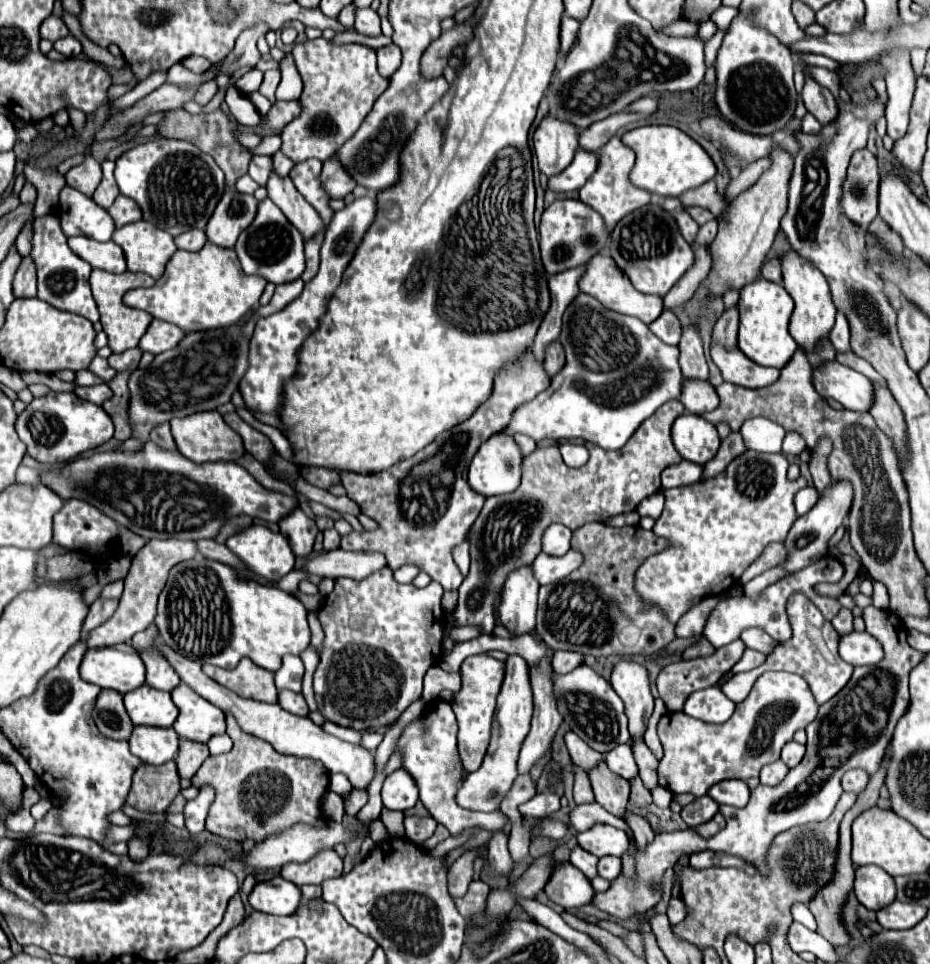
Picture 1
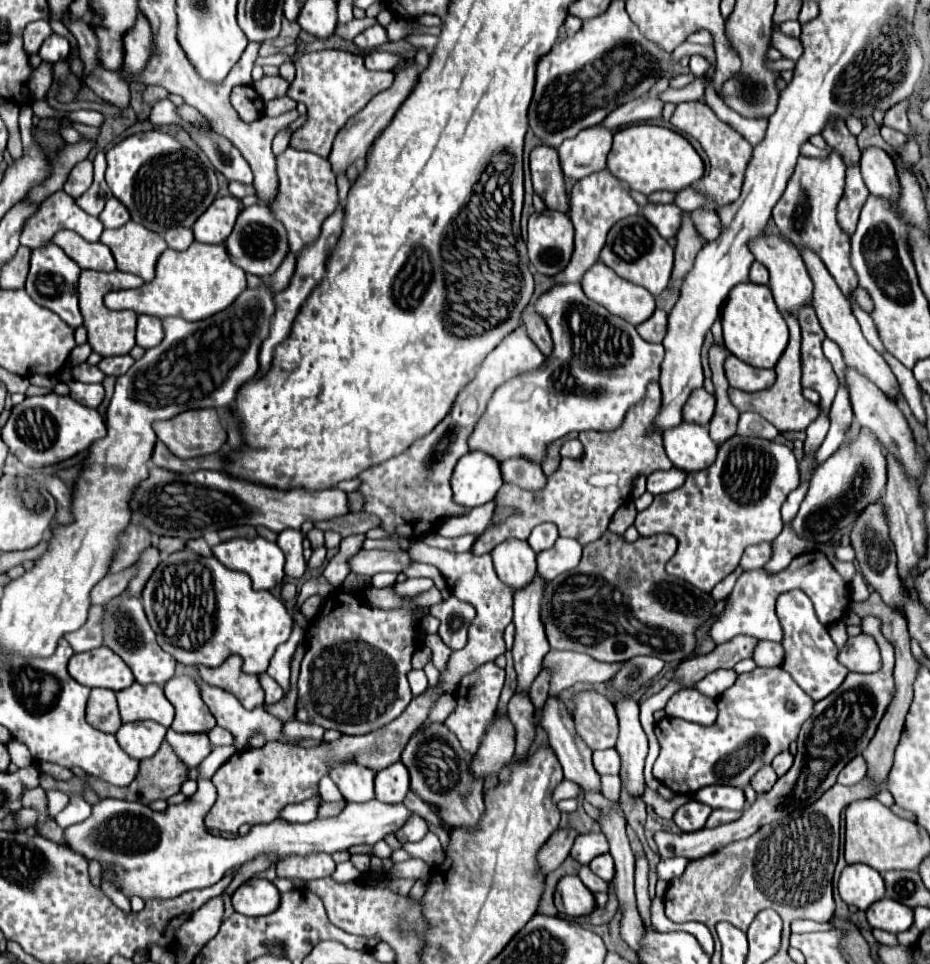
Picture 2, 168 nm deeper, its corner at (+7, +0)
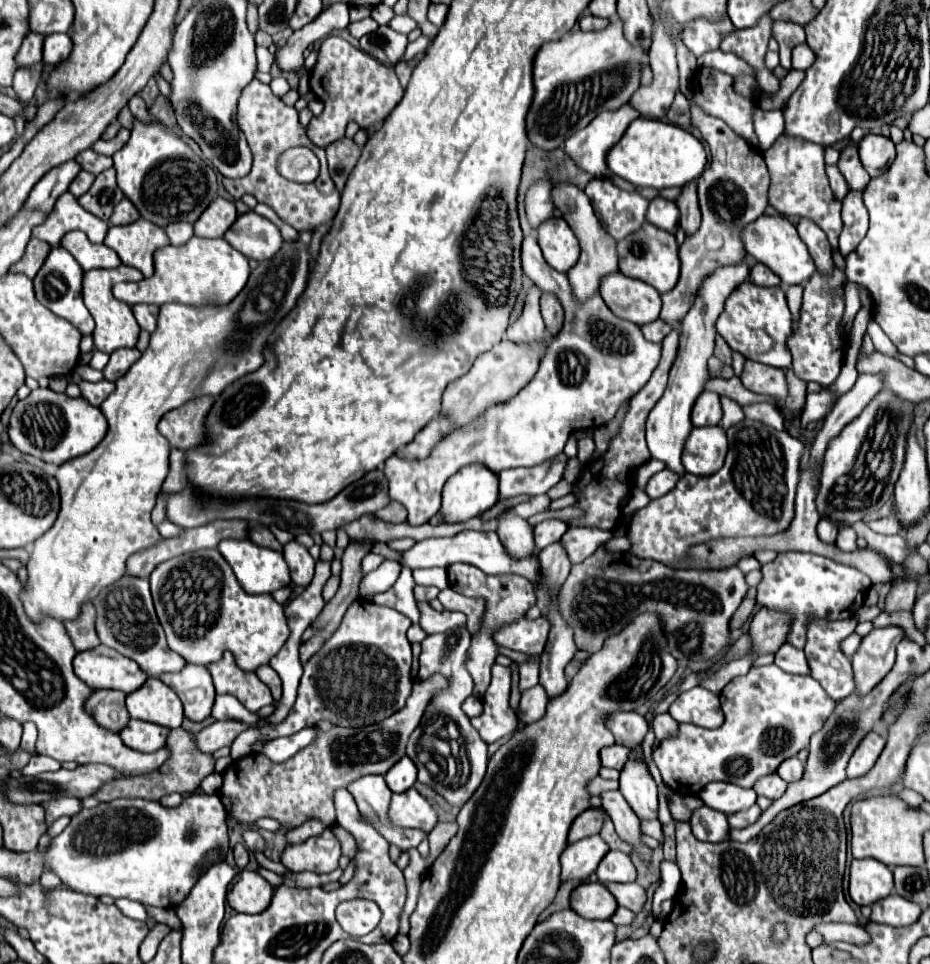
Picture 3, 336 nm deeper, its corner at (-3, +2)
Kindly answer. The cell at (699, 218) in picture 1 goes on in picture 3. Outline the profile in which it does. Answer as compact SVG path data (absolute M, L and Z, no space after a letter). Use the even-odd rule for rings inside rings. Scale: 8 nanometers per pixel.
M764 214L758 220L750 222L742 230L742 242L750 256L754 256L758 262L766 264L774 274L780 276L782 288L788 288L794 284L806 284L810 280L810 276L816 272L816 266L814 266L804 242L800 240L796 226L784 216L766 216Z

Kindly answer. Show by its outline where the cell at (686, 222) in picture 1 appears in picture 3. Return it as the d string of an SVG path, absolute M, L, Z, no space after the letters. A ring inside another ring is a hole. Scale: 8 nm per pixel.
M654 198L648 206L646 220L662 230L668 230L670 234L676 234L678 220L680 220L680 212L678 212L676 202L666 200L666 198Z

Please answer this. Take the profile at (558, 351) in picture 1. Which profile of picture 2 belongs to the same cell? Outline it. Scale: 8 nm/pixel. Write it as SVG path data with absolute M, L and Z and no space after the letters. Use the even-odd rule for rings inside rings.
M526 308L522 312L522 320L524 320L524 326L526 326L526 332L528 336L532 338L532 342L540 348L540 352L544 356L548 356L552 352L552 338L550 338L550 330L546 326L546 322L542 320L542 316L538 316L536 310L530 310Z

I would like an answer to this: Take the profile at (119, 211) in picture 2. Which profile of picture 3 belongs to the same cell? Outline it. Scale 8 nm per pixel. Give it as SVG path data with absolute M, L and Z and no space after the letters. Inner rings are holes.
M124 198L112 212L110 216L110 224L114 226L126 226L126 224L132 224L140 218L138 210L132 206L132 202L128 202L128 198Z

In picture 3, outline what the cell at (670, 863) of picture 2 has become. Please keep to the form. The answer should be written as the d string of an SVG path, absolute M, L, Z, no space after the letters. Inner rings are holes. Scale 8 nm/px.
M662 860L660 864L660 884L654 892L654 900L652 900L652 914L656 916L660 912L660 904L666 898L672 898L676 894L676 890L680 888L680 868L676 862L670 860Z

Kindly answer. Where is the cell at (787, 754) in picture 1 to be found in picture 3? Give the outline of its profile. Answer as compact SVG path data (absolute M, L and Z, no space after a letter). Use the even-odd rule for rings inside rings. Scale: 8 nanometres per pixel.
M792 756L792 758L788 758L788 760L784 760L784 762L780 764L778 774L780 774L786 782L796 782L796 780L800 780L802 774L804 774L804 764L802 764L796 756Z

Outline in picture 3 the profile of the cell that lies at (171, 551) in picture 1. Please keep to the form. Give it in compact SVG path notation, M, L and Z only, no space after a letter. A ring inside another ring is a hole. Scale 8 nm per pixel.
M88 602L88 606L84 606L84 614L76 622L64 622L64 626L74 642L74 648L78 652L92 650L94 646L100 644L94 624L96 624L96 608L90 602Z

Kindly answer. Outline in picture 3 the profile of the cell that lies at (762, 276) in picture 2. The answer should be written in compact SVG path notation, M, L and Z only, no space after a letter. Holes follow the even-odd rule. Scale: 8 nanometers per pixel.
M756 264L752 268L752 274L750 274L750 280L758 286L778 286L780 284L780 278L764 264Z

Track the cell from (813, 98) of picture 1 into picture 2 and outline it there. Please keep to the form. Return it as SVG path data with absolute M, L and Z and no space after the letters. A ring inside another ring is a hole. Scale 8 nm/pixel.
M842 120L830 122L826 126L826 130L822 132L822 136L832 150L842 152L842 160L846 160L846 166L852 166L860 160L860 148L856 144L856 138L848 132L848 128Z

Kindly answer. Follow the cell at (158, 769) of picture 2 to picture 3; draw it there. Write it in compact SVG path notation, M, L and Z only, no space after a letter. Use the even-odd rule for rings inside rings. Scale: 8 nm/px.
M176 728L170 730L168 734L168 742L166 742L168 750L170 750L170 758L168 762L164 762L164 766L160 766L160 770L146 774L144 778L116 778L110 780L106 784L102 784L102 788L94 794L94 798L98 802L112 802L116 798L146 798L146 800L160 800L166 794L178 792L178 794L192 794L202 778L206 778L208 774L214 772L214 760L210 754L200 754L200 750L196 750L194 738L190 732L186 732L184 728Z

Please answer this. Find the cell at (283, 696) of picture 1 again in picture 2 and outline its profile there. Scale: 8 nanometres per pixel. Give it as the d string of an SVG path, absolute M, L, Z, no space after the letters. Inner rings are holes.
M266 672L260 674L258 678L260 678L260 686L262 686L264 692L266 692L266 704L274 704L274 702L282 700L282 696L284 696L282 688L280 688L280 686L278 686Z

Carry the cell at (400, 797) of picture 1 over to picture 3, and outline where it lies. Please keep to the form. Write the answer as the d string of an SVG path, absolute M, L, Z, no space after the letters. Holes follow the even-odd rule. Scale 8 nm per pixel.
M404 756L400 762L396 762L388 772L386 772L386 784L388 788L394 792L394 794L400 794L400 792L406 792L408 788L414 786L416 782L416 766L414 762Z

